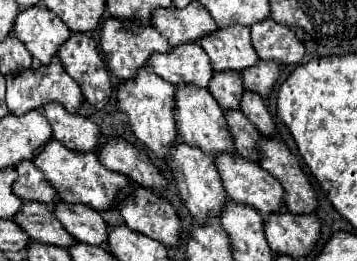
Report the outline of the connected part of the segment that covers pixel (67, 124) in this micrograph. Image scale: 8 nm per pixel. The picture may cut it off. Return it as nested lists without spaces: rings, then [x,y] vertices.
[[[59,102],[43,106],[43,114],[53,128],[53,138],[63,142],[69,150],[93,152],[99,144],[99,128],[81,114],[69,114]]]

